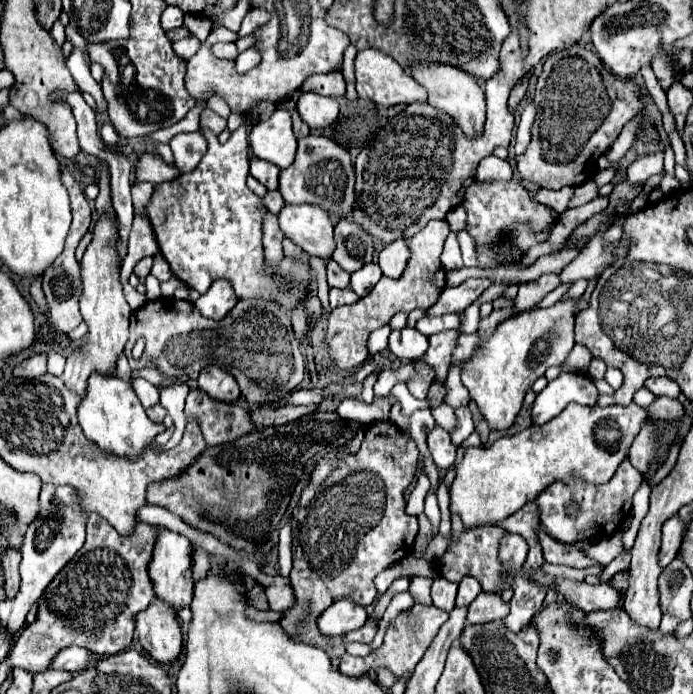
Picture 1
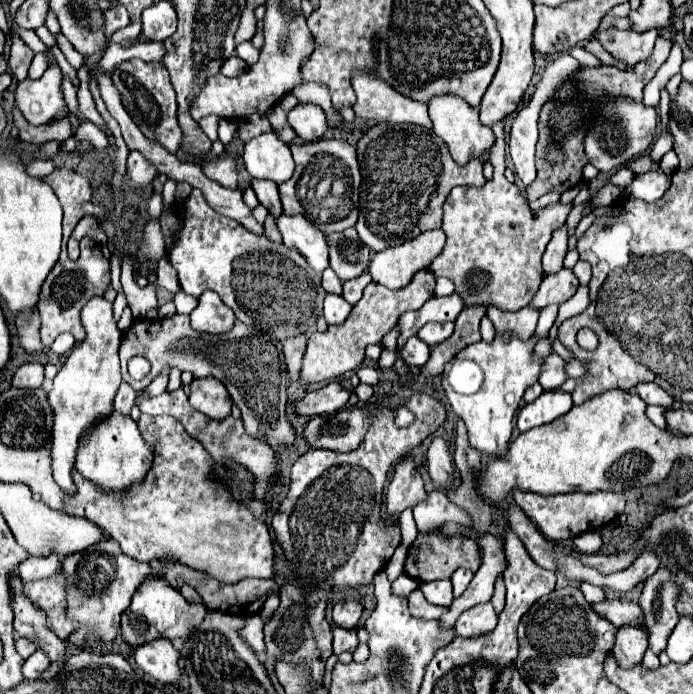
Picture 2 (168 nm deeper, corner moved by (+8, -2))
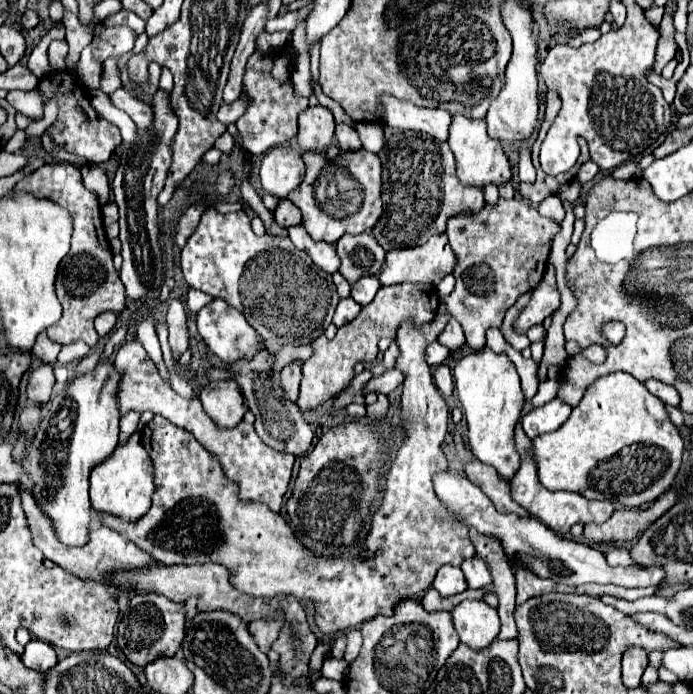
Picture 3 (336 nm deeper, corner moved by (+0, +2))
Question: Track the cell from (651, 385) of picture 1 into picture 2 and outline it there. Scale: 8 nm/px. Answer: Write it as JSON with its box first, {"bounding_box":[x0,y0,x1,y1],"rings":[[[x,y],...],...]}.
{"bounding_box":[636,382,674,408],"rings":[[[650,382],[650,384],[638,384],[636,386],[636,392],[640,394],[640,398],[646,402],[646,404],[658,404],[658,406],[666,406],[670,408],[674,404],[674,398],[664,392],[658,384]]]}

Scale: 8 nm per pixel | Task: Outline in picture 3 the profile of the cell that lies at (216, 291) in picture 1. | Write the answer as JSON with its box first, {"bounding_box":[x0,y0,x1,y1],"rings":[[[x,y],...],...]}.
{"bounding_box":[196,298,264,362],"rings":[[[214,298],[196,314],[196,326],[198,326],[198,334],[202,336],[210,352],[214,352],[224,362],[252,358],[258,350],[264,348],[264,342],[260,342],[260,336],[254,332],[254,328],[250,328],[244,314],[232,308],[230,304],[226,304],[222,298]]]}

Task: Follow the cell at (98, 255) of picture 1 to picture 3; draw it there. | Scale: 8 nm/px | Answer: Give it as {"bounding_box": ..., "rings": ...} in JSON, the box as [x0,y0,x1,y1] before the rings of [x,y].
{"bounding_box":[24,360,122,546],"rings":[[[100,360],[94,370],[76,374],[66,382],[46,404],[34,444],[24,458],[24,468],[34,482],[30,492],[54,520],[58,538],[70,546],[82,546],[88,540],[92,520],[88,498],[90,470],[118,446],[120,378],[122,372],[112,360]]]}

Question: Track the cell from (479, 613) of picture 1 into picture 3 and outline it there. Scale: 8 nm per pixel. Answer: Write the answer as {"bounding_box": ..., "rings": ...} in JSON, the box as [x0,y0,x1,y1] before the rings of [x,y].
{"bounding_box":[452,600,500,650],"rings":[[[484,600],[462,602],[458,610],[452,610],[452,618],[460,642],[474,650],[486,648],[500,632],[498,612]]]}

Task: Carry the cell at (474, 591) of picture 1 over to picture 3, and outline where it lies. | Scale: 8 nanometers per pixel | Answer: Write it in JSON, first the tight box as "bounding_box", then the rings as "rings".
{"bounding_box":[460,556,492,588],"rings":[[[478,556],[462,562],[460,568],[462,568],[462,572],[464,572],[466,582],[468,582],[470,588],[486,588],[486,586],[492,584],[490,570],[488,570],[488,566]]]}

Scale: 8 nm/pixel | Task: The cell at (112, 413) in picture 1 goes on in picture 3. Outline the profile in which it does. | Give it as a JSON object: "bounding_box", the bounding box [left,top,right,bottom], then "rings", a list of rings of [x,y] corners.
{"bounding_box":[90,432,154,520],"rings":[[[134,432],[126,442],[120,442],[116,450],[90,472],[92,508],[110,512],[124,520],[138,520],[140,516],[144,516],[150,508],[154,490],[154,464],[150,462],[150,456],[138,432]]]}

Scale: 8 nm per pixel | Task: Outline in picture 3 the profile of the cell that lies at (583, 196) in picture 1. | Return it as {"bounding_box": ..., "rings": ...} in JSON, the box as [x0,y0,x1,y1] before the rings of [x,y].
{"bounding_box":[442,198,560,350],"rings":[[[498,198],[498,202],[484,204],[482,210],[478,212],[462,212],[456,214],[448,220],[448,240],[456,256],[456,266],[454,266],[454,278],[456,278],[456,288],[450,296],[442,298],[446,304],[448,312],[462,324],[464,334],[466,334],[466,344],[474,350],[484,346],[484,332],[490,326],[500,328],[502,318],[506,310],[526,292],[532,292],[540,280],[544,278],[546,264],[548,264],[548,254],[552,246],[552,238],[560,232],[560,222],[550,220],[540,216],[540,212],[526,200],[522,198]]]}

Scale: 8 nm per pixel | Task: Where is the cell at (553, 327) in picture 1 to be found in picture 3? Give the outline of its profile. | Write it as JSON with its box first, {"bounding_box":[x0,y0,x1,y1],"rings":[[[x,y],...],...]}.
{"bounding_box":[454,348,524,480],"rings":[[[482,348],[458,360],[454,368],[454,384],[464,416],[468,420],[472,454],[480,458],[480,462],[494,466],[502,478],[510,480],[522,460],[514,444],[514,426],[520,420],[524,406],[520,376],[516,374],[514,364],[506,354],[496,354],[490,348]]]}

